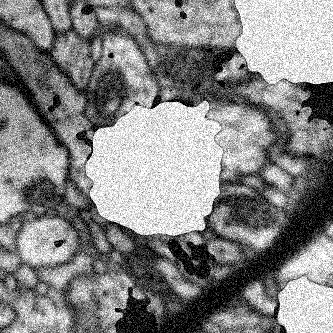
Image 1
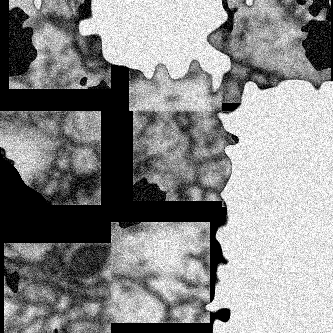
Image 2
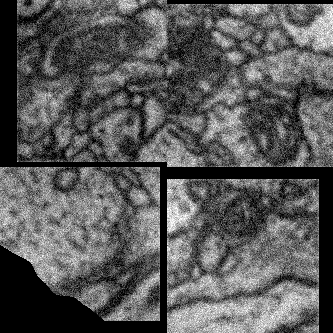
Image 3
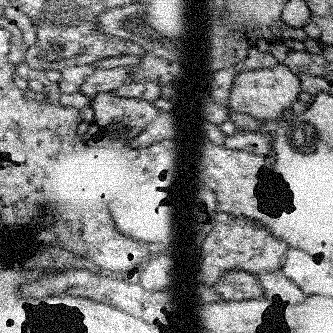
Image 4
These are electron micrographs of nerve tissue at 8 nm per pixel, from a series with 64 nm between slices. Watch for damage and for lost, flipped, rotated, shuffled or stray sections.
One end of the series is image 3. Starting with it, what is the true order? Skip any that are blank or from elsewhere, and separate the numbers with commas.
3, 4, 1, 2

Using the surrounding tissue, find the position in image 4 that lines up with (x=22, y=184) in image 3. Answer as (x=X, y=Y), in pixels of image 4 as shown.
(x=16, y=113)

